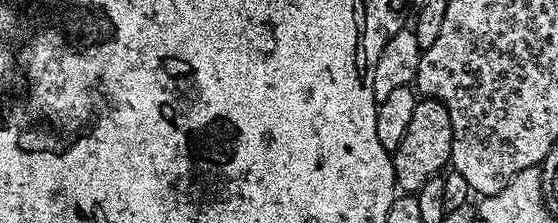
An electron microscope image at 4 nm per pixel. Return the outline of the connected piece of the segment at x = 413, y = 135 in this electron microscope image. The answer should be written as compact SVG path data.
M432 97L418 98L407 133L403 133L403 141L399 141L397 148L391 152L393 176L398 188L405 193L416 193L427 181L440 176L450 166L452 140L451 117L444 105Z

